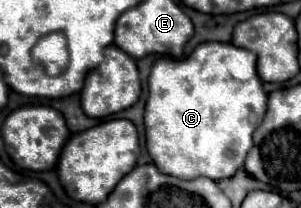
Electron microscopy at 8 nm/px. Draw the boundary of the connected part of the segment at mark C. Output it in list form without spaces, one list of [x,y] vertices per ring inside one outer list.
[[[206,41],[186,59],[160,57],[154,61],[148,77],[148,99],[144,111],[146,149],[158,171],[164,171],[166,175],[180,179],[210,177],[214,181],[232,177],[244,165],[244,159],[252,149],[252,133],[264,117],[266,99],[262,81],[256,75],[256,55],[232,43]]]

